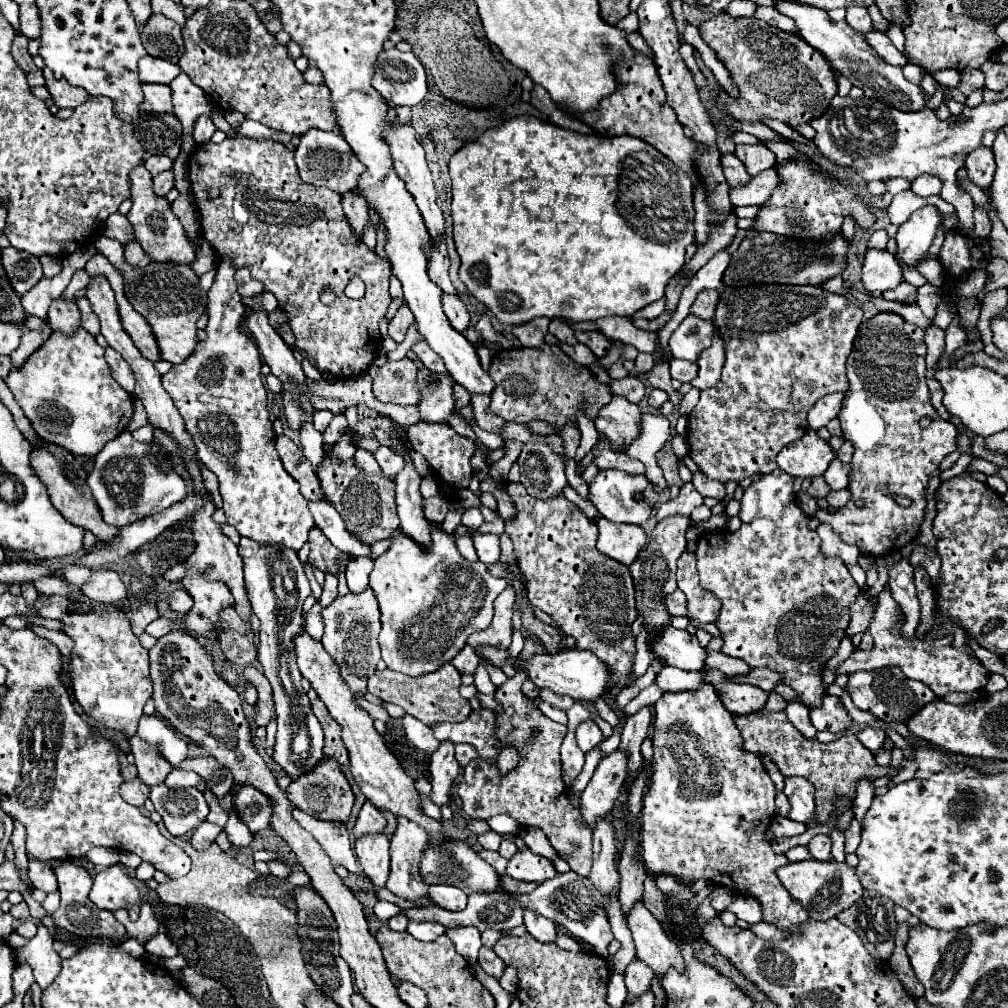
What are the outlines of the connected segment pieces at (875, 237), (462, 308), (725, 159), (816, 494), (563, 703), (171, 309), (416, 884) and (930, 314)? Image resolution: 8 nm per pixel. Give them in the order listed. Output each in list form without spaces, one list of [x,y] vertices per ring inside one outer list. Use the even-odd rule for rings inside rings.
[[[878,229],[870,235],[870,241],[868,241],[868,247],[874,247],[874,249],[886,249],[886,243],[888,243],[888,235],[884,229]]]
[[[442,295],[442,307],[444,307],[444,313],[446,313],[450,325],[456,331],[462,333],[470,325],[470,315],[466,311],[466,305],[460,301],[458,295]]]
[[[722,155],[722,169],[724,169],[724,177],[728,179],[728,185],[742,185],[750,179],[750,175],[746,173],[746,167],[740,163],[740,159],[736,159],[736,155]]]
[[[820,475],[820,477],[814,477],[814,479],[812,479],[808,493],[810,493],[814,499],[820,499],[820,497],[826,497],[826,495],[830,493],[830,487],[828,487],[828,483],[824,481],[824,477]]]
[[[540,689],[540,699],[544,699],[544,701],[548,701],[550,705],[554,705],[554,707],[558,707],[558,709],[570,709],[572,707],[572,699],[570,697],[562,697],[562,695],[556,695],[556,693],[552,693],[552,691],[548,691],[548,689]]]
[[[100,237],[94,247],[106,255],[106,259],[120,271],[124,279],[124,293],[130,305],[148,321],[156,343],[160,347],[160,357],[170,363],[180,363],[192,355],[196,339],[196,321],[206,311],[206,291],[200,287],[198,275],[190,265],[176,263],[150,263],[146,267],[132,267],[124,261],[124,247],[108,237]]]
[[[396,819],[396,831],[390,839],[390,875],[386,889],[402,899],[420,899],[428,895],[428,885],[420,879],[420,855],[430,837],[418,823]]]
[[[926,283],[926,285],[922,285],[922,287],[918,289],[918,301],[916,301],[916,303],[920,305],[920,309],[922,309],[922,313],[926,315],[928,321],[934,319],[936,307],[938,307],[938,303],[942,301],[936,291],[938,291],[938,289],[936,289],[934,285],[930,285],[930,283]]]

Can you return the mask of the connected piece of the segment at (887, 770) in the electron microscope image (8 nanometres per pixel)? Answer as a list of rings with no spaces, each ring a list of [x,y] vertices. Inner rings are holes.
[[[756,711],[756,713],[748,713],[748,715],[738,715],[736,727],[742,733],[746,751],[750,751],[758,757],[764,757],[764,755],[770,757],[784,777],[800,775],[816,787],[816,817],[822,823],[834,813],[834,801],[838,797],[844,797],[850,801],[856,799],[856,789],[858,789],[860,779],[874,781],[884,775],[894,777],[900,769],[906,767],[904,759],[898,763],[896,771],[894,771],[892,763],[888,763],[886,767],[878,765],[874,759],[874,753],[868,751],[858,741],[856,735],[844,733],[832,743],[820,743],[818,739],[806,739],[804,735],[800,735],[800,731],[796,727],[792,727],[792,723],[788,721],[784,711],[780,711],[780,713]]]

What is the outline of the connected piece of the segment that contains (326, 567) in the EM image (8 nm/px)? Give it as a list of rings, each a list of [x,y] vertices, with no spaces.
[[[312,527],[310,531],[310,555],[308,555],[308,563],[316,569],[320,569],[322,573],[332,573],[338,577],[338,573],[342,571],[344,563],[340,561],[342,551],[338,551],[322,533],[320,527]]]

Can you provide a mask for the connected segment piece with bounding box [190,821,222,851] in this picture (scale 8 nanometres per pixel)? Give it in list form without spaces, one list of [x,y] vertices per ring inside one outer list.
[[[200,823],[200,827],[196,827],[196,831],[192,833],[192,837],[190,837],[190,845],[194,847],[194,849],[204,849],[204,847],[210,847],[212,843],[214,843],[214,839],[218,837],[218,833],[220,833],[222,829],[218,827],[218,825],[212,825],[212,823]]]

